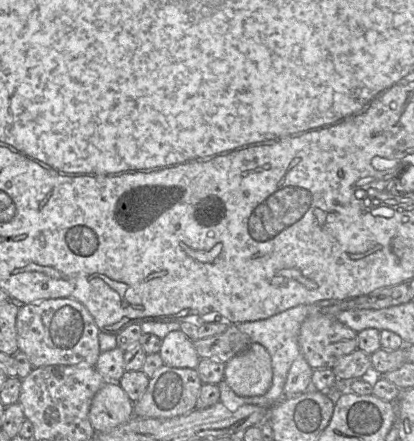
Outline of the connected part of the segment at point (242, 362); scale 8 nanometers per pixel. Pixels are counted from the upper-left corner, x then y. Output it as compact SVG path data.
M251 343L244 352L225 363L224 379L240 397L264 395L273 379L269 352L263 345Z

